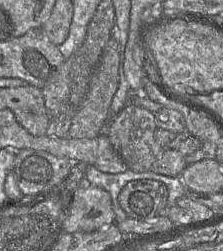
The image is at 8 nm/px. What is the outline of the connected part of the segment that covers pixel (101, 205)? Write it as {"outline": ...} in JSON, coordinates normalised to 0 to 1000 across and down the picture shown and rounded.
{"outline":[[[372,725],[332,757],[327,797],[274,888],[278,924],[408,924],[516,884],[498,777],[439,741]]]}

